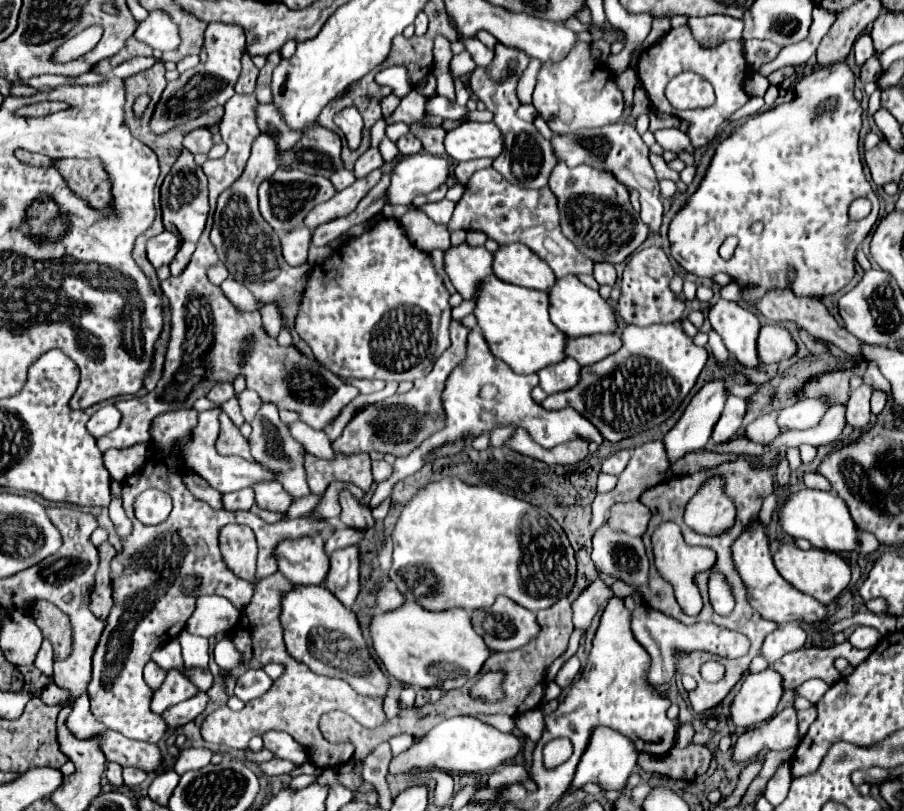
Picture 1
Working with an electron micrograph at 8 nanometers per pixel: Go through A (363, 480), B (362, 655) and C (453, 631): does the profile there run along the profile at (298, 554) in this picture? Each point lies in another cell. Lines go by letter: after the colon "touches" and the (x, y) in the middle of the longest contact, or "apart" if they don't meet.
A: apart
B: touches (308, 585)
C: apart

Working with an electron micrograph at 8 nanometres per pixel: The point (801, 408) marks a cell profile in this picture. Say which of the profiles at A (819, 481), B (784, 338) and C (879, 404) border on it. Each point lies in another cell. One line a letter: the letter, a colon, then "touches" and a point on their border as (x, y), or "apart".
A: apart
B: apart
C: apart

